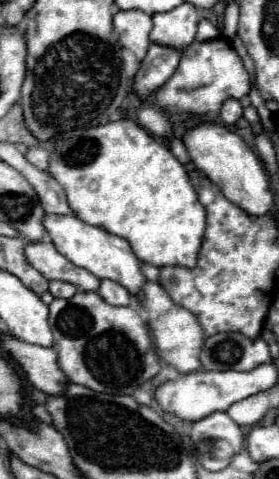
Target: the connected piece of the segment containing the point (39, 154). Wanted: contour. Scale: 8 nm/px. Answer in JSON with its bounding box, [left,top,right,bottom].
[27,147,49,171]

